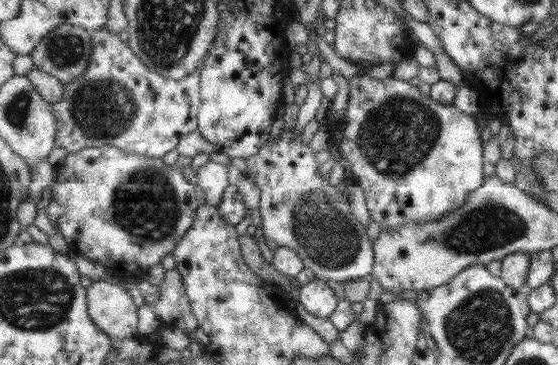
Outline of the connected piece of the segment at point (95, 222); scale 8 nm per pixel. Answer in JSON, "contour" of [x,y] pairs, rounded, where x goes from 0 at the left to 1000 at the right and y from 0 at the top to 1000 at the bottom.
{"contour":[[[152,403],[149,414],[120,425],[100,466],[93,545],[82,584],[91,614],[120,660],[125,679],[165,715],[204,726],[215,742],[265,737],[312,693],[315,674],[341,636],[357,567],[362,559],[360,523],[330,485],[324,463],[294,449],[290,433],[247,427],[213,403]]]}

